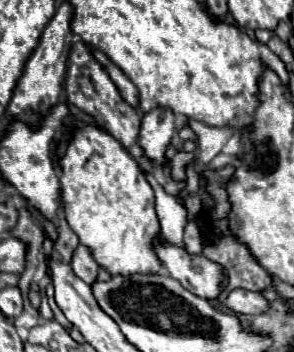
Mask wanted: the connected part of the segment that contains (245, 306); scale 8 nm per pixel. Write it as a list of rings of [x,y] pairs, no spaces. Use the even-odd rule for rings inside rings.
[[[231,289],[227,295],[227,303],[225,303],[231,311],[235,313],[263,313],[269,309],[269,301],[257,293],[257,291],[247,291],[247,289]]]

